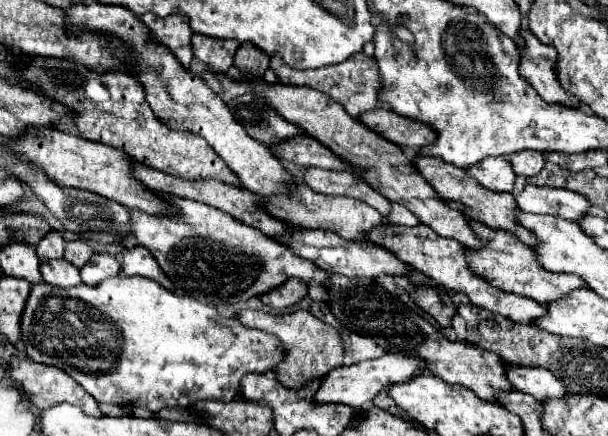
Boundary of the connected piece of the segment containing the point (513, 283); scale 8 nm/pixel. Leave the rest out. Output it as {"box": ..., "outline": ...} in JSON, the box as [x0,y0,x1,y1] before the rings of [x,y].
{"box":[467,218,587,304],"outline":[[[467,218],[467,224],[473,228],[473,232],[479,236],[479,240],[485,242],[485,246],[479,250],[467,248],[469,270],[473,274],[481,276],[483,280],[487,280],[489,284],[493,284],[495,288],[501,288],[505,292],[513,292],[513,294],[519,294],[525,298],[533,298],[539,304],[549,304],[551,300],[559,300],[559,298],[567,296],[567,292],[571,292],[575,288],[587,286],[577,276],[563,276],[563,274],[555,274],[555,272],[547,272],[545,268],[539,268],[539,264],[535,264],[535,260],[531,260],[529,246],[525,246],[521,240],[517,240],[509,232],[491,230],[489,226],[485,226],[477,220],[469,220],[469,218]]]}

